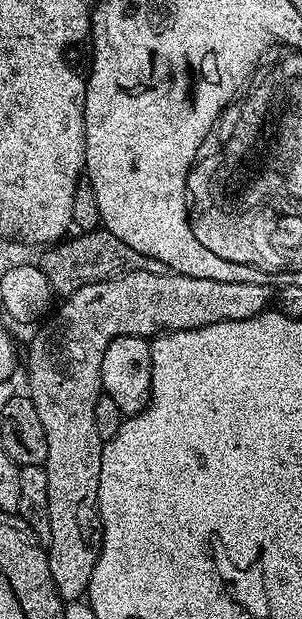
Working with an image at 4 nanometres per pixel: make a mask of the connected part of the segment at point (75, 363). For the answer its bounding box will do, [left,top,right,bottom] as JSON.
[27,270,270,600]

